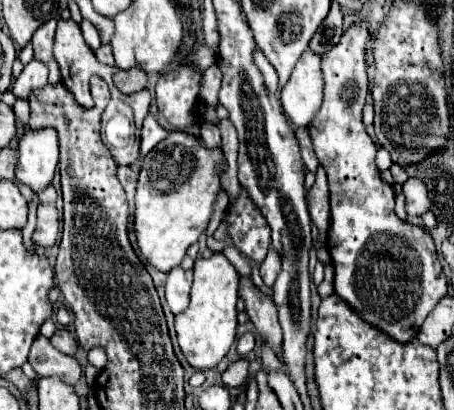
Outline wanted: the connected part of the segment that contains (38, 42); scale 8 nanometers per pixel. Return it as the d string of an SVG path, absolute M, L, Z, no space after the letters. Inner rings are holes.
M49 20L45 22L31 38L33 42L33 50L35 50L35 58L45 62L47 68L49 68L49 82L51 84L57 84L61 82L61 76L59 76L59 66L53 58L53 42L55 42L55 28L57 28L57 20Z

